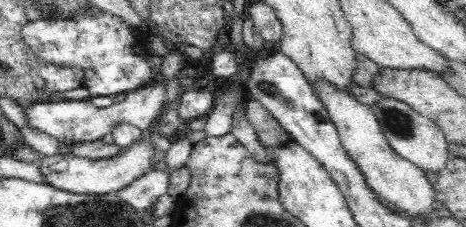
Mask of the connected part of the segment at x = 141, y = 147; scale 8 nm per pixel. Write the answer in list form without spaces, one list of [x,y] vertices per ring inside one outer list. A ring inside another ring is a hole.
[[[145,136],[140,140],[132,142],[128,147],[122,148],[116,155],[111,158],[92,159],[85,157],[78,157],[74,154],[55,154],[52,156],[41,157],[38,161],[38,168],[44,174],[44,185],[60,189],[61,191],[68,191],[74,194],[86,195],[106,195],[113,192],[118,192],[120,189],[126,189],[132,181],[142,177],[152,167],[152,157],[156,155],[156,149],[150,140],[144,140]]]

